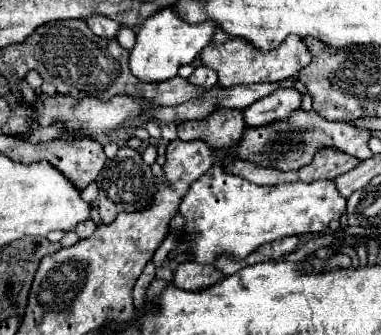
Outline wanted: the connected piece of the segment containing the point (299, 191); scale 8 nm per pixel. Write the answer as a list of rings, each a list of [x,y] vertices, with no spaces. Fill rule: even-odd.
[[[213,167],[191,185],[179,211],[187,219],[185,235],[191,241],[195,261],[213,263],[221,253],[245,259],[263,243],[323,231],[333,219],[341,219],[345,213],[345,197],[337,191],[331,179],[261,187],[227,173],[223,167]]]

